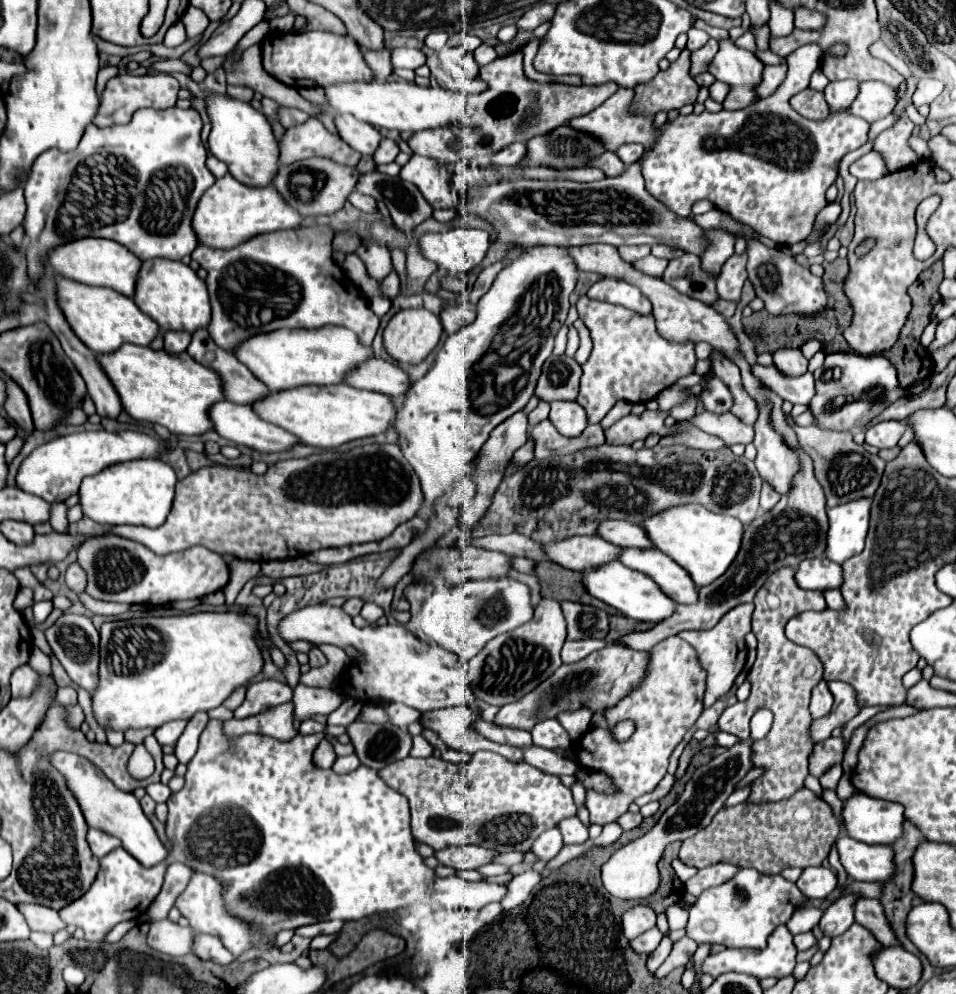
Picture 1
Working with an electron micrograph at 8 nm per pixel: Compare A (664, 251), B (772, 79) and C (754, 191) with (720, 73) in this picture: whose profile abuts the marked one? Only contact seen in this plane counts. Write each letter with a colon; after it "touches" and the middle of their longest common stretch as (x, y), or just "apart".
A: apart
B: touches (757, 83)
C: touches (741, 107)

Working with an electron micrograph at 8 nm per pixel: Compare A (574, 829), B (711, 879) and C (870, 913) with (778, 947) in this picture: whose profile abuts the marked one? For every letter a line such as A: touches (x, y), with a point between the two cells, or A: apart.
A: apart
B: apart
C: apart

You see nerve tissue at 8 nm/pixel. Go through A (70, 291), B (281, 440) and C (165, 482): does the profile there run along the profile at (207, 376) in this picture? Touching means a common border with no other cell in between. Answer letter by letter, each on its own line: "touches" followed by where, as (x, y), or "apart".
A: touches (119, 346)
B: touches (207, 412)
C: apart

